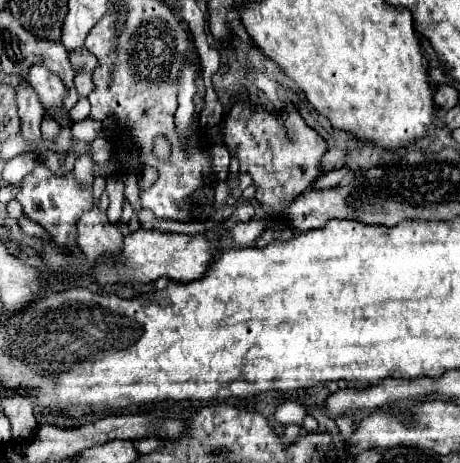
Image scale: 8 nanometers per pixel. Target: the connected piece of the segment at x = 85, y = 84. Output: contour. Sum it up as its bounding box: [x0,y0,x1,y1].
[74,72,92,98]

